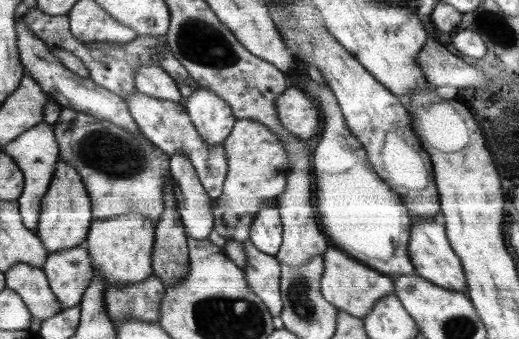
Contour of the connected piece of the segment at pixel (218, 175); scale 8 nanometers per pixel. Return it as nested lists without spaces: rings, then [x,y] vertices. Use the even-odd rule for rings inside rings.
[[[140,92],[129,95],[124,101],[129,106],[131,117],[135,120],[140,133],[171,156],[185,154],[196,169],[207,195],[212,201],[218,199],[228,173],[227,151],[225,151],[224,146],[221,144],[212,145],[205,141],[204,137],[201,137],[200,133],[196,131],[196,125],[192,123],[188,110],[180,103],[157,99]]]

